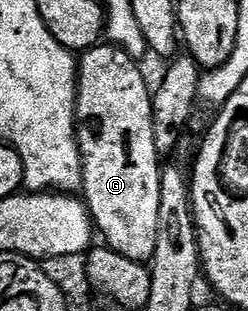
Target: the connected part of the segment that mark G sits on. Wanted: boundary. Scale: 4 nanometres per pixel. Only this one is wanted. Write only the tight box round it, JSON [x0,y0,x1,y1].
[77,44,162,264]

